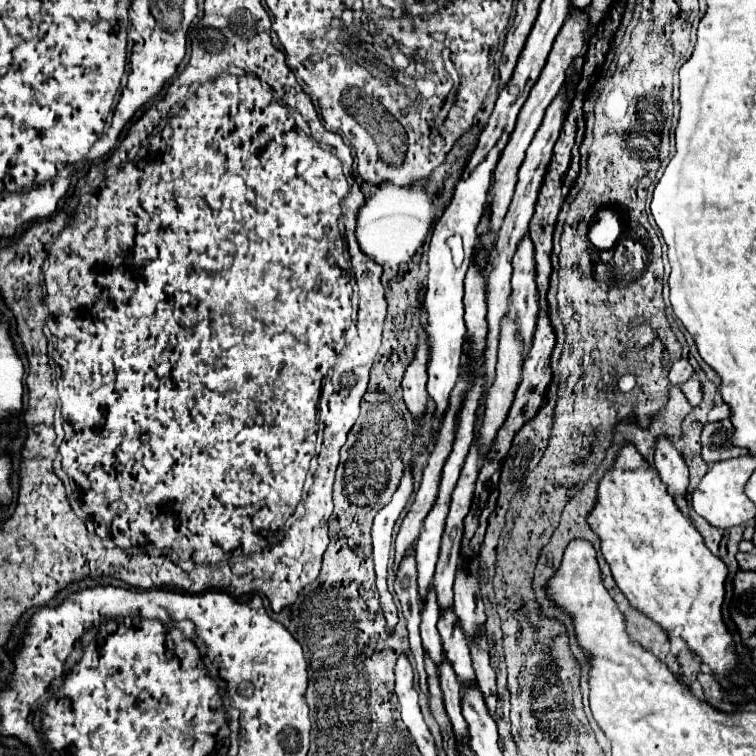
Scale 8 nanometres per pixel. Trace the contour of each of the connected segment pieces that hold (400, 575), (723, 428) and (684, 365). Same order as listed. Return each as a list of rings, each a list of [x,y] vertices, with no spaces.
[[[409,548],[409,556],[401,560],[401,568],[395,574],[395,592],[401,602],[403,616],[407,620],[409,630],[409,644],[415,658],[415,668],[421,676],[421,688],[425,690],[425,668],[423,668],[423,648],[421,648],[421,636],[419,636],[419,596],[417,596],[417,566],[413,564],[413,548]]]
[[[731,418],[705,424],[705,428],[701,432],[701,446],[703,446],[701,456],[703,456],[703,460],[711,464],[711,462],[743,456],[743,448],[733,446],[731,436],[733,436]]]
[[[681,358],[681,360],[677,360],[675,364],[673,364],[673,368],[669,370],[669,380],[671,380],[671,384],[685,384],[691,376],[695,374],[695,370],[691,368],[691,364],[685,360],[685,358]]]

